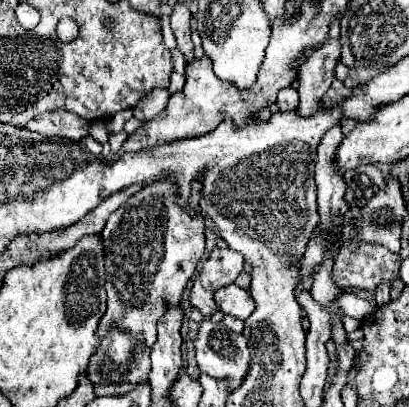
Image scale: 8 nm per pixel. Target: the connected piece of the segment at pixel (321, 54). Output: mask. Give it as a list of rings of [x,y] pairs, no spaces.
[[[338,39],[324,43],[318,51],[310,55],[310,59],[306,59],[298,75],[298,95],[300,95],[300,103],[296,107],[298,115],[306,117],[318,111],[320,97],[326,95],[334,79],[334,67],[338,59],[340,59]]]

